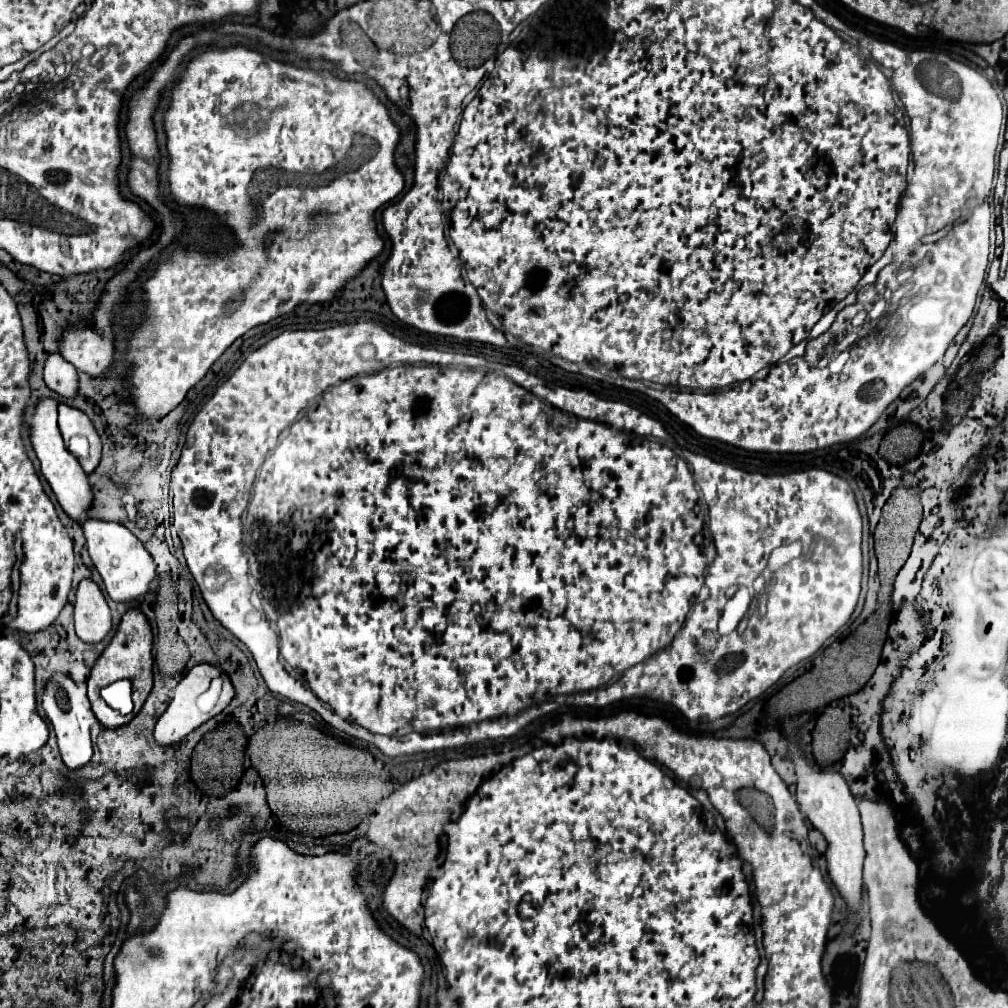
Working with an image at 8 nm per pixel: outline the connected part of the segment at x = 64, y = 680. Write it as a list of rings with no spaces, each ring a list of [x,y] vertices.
[[[54,674],[50,678],[50,682],[46,684],[46,692],[42,696],[42,706],[44,706],[48,720],[54,726],[62,762],[68,766],[68,770],[78,770],[78,768],[86,766],[94,752],[92,742],[90,742],[90,724],[94,722],[94,716],[92,716],[86,696],[80,694],[78,686],[72,682],[72,678],[68,674]]]

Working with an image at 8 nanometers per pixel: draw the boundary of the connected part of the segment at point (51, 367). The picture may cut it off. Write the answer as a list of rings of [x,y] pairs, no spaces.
[[[52,354],[44,366],[46,386],[62,398],[74,398],[78,394],[78,374],[72,364],[68,364],[60,354]]]

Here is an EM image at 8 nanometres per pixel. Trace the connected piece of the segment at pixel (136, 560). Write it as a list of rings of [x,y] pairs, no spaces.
[[[88,518],[82,524],[82,528],[84,528],[86,542],[88,542],[90,558],[104,580],[108,596],[114,602],[134,602],[134,600],[144,598],[152,590],[154,582],[158,580],[156,564],[154,564],[150,552],[144,548],[144,544],[128,528],[124,528],[122,524],[116,524],[116,522]]]

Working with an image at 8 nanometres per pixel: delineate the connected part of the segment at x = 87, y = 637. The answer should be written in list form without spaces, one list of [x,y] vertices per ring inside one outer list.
[[[90,578],[82,580],[78,586],[74,620],[76,620],[78,638],[88,644],[96,644],[104,640],[112,628],[108,602],[100,592],[100,588]]]

